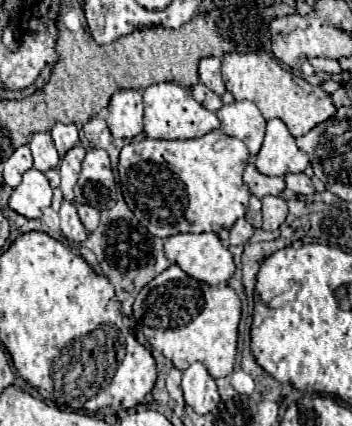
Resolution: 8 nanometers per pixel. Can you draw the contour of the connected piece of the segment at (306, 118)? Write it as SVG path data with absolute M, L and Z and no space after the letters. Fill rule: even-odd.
M266 51L260 53L226 53L222 57L222 79L226 83L226 89L232 93L236 101L248 99L256 103L264 119L278 117L286 123L288 131L294 137L306 135L312 127L326 121L336 113L336 107L328 93L324 93L320 87L310 85L308 81L294 77L292 73L284 71L276 59L272 59Z

